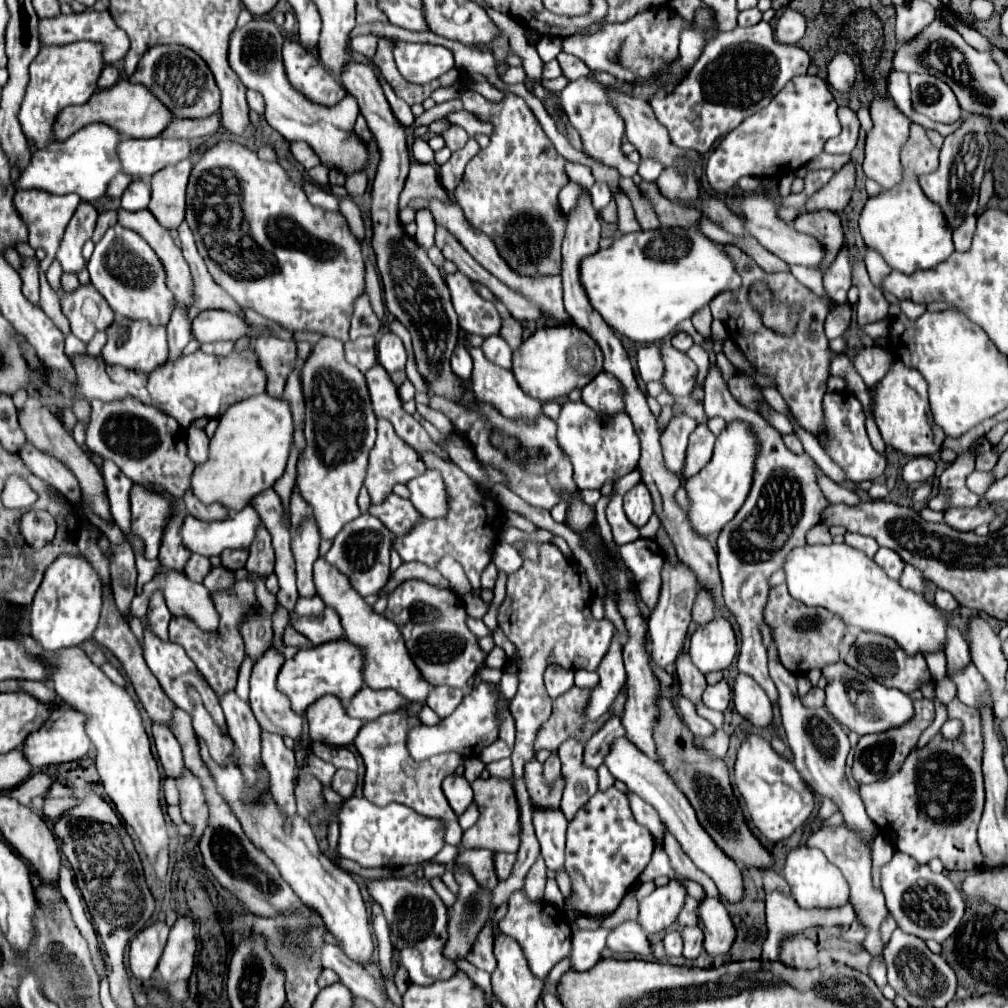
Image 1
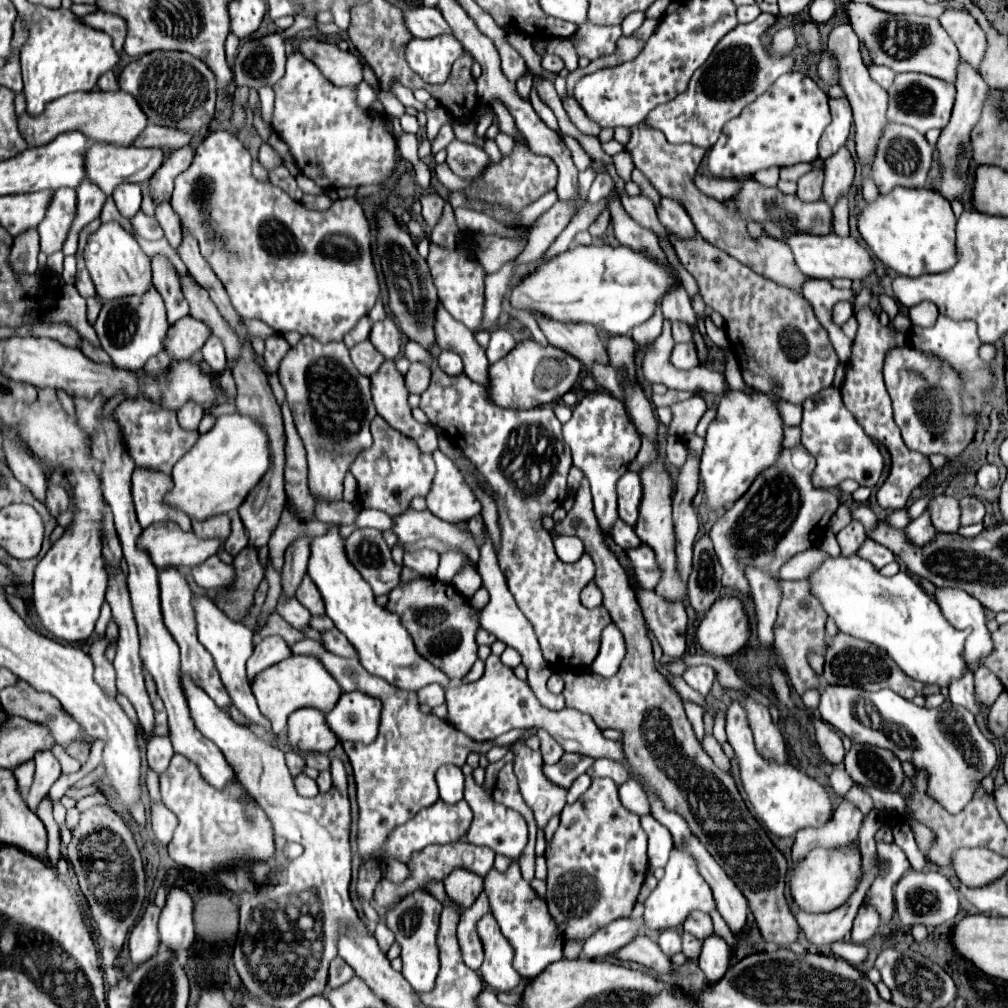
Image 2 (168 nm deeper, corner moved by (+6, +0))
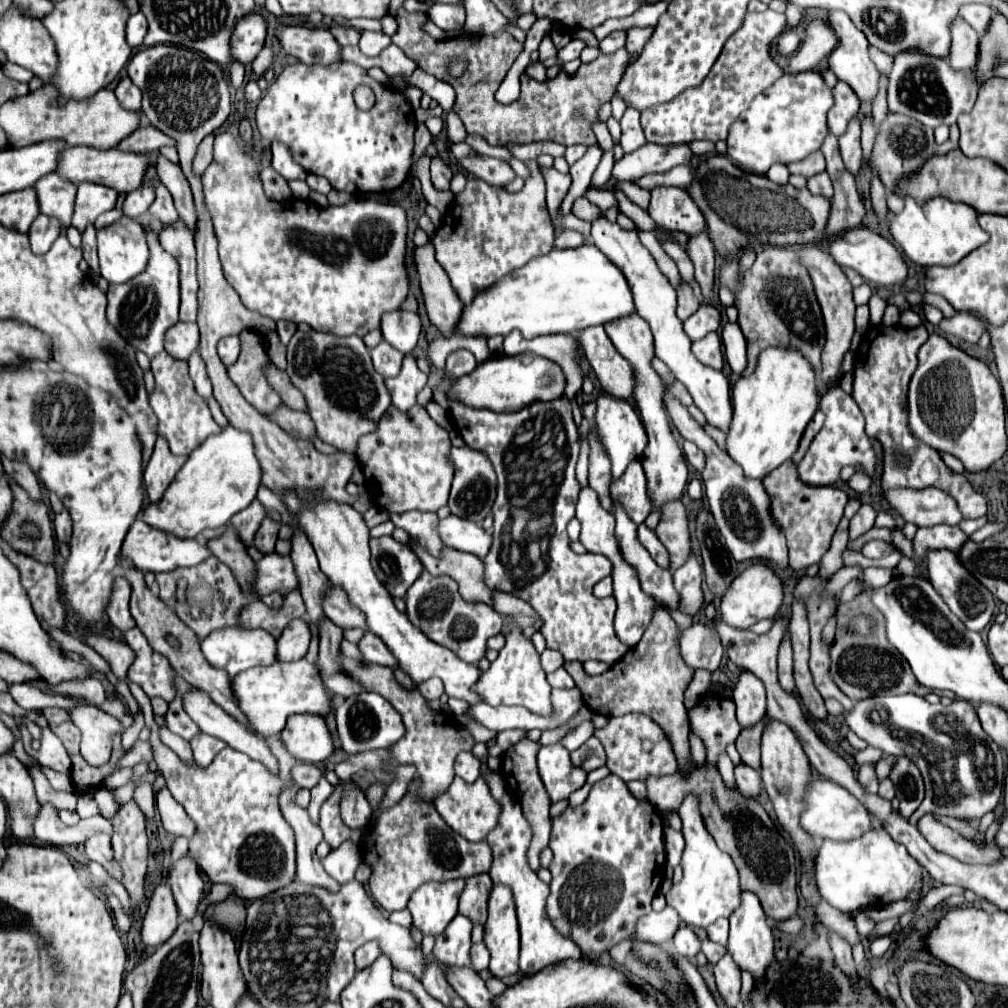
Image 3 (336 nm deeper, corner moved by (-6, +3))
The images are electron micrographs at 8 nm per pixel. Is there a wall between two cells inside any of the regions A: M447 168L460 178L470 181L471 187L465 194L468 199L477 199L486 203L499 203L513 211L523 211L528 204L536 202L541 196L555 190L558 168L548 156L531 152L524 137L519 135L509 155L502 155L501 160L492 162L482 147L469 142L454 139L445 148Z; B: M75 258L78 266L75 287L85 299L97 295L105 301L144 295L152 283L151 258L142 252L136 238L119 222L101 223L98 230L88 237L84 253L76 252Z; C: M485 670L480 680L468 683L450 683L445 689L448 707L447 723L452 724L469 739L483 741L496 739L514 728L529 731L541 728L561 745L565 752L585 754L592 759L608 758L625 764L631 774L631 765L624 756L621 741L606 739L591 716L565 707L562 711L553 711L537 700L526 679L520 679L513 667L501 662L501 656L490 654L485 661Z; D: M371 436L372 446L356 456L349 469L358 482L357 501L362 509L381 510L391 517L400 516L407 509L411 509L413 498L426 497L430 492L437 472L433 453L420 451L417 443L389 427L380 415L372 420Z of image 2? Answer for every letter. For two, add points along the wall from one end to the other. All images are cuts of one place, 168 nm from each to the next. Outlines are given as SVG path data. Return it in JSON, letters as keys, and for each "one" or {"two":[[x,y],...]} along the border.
{"A":{"two":[[490,160],[479,176],[468,180]]},"B":{"two":[[83,254],[87,272],[97,294]]},"C":"one","D":"one"}

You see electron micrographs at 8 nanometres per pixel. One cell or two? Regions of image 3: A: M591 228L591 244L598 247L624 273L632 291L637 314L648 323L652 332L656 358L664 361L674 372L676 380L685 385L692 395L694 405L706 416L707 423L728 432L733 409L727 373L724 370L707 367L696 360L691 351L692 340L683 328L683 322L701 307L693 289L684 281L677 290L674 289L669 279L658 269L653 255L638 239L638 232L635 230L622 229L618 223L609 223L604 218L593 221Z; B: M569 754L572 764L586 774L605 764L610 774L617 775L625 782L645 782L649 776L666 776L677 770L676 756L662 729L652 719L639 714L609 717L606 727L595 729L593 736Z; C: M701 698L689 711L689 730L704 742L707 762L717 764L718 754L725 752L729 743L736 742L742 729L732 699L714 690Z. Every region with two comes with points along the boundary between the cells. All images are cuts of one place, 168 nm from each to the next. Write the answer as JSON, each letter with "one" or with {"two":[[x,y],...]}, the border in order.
{"A":{"two":[[677,290],[676,316],[682,322]]},"B":{"two":[[593,736],[603,747],[606,756],[605,764]]},"C":"one"}

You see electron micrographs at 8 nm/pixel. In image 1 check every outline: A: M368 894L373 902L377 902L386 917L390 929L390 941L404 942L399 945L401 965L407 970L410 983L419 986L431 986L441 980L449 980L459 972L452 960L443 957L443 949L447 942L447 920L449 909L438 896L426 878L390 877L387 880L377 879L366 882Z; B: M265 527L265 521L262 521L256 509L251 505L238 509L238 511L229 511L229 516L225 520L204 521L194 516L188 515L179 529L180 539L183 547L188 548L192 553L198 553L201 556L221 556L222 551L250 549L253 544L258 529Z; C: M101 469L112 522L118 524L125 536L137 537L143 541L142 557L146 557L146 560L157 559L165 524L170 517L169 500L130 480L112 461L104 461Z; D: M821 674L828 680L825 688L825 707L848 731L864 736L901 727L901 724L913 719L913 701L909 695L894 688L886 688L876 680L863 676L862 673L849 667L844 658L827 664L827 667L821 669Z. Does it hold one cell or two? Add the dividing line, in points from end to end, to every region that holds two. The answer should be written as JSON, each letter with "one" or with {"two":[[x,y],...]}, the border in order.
{"A":"one","B":"one","C":{"two":[[134,482],[128,493],[130,535]]},"D":"one"}

